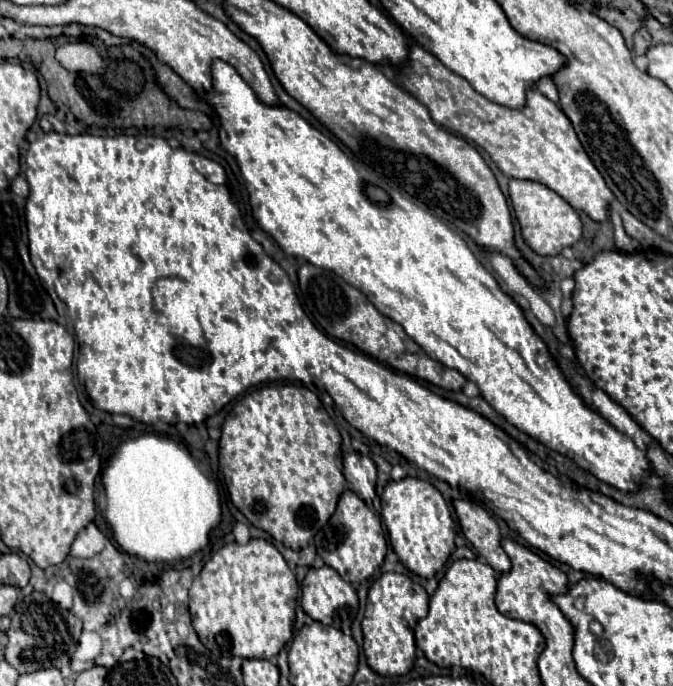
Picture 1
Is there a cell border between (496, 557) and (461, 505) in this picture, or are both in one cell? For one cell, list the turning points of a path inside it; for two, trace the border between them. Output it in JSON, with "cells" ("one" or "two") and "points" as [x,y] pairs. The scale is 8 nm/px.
{"cells":"one","points":[[482,549],[474,532]]}

